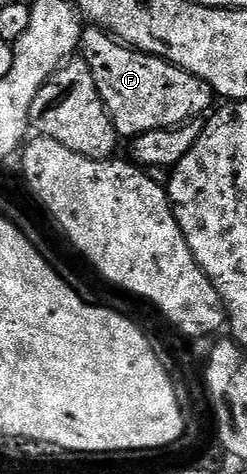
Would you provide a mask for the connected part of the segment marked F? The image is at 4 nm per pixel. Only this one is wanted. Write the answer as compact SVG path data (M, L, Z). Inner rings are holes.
M94 25L83 32L81 58L93 69L93 81L97 81L97 89L111 114L116 136L123 138L124 135L124 140L130 141L150 131L182 127L198 120L198 115L206 116L216 106L214 89L201 77L161 57L128 47Z

